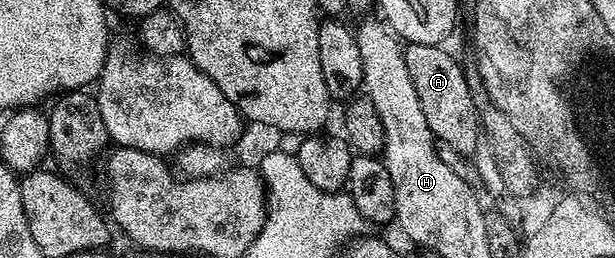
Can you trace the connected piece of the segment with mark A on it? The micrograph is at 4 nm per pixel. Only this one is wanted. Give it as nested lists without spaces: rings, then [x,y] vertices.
[[[406,44],[404,48],[404,55],[406,57],[406,65],[408,66],[408,74],[412,78],[412,86],[416,86],[416,98],[420,98],[420,106],[424,110],[424,118],[428,122],[431,132],[434,133],[437,139],[443,139],[449,143],[452,150],[459,151],[460,154],[467,158],[473,157],[473,152],[478,148],[478,139],[483,139],[484,131],[483,125],[480,123],[480,108],[474,105],[474,92],[470,89],[470,80],[466,77],[466,72],[462,69],[462,64],[450,52],[445,52],[445,47],[436,44]]]

